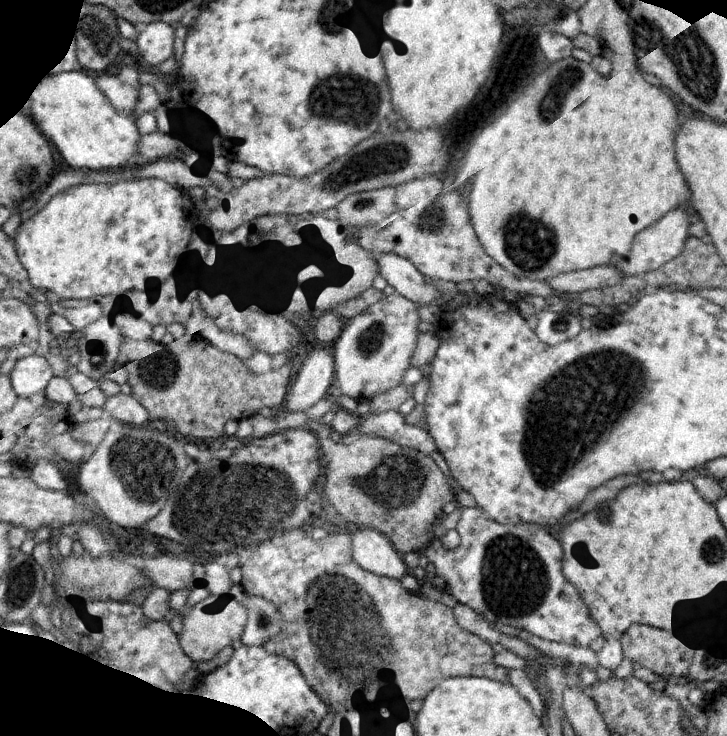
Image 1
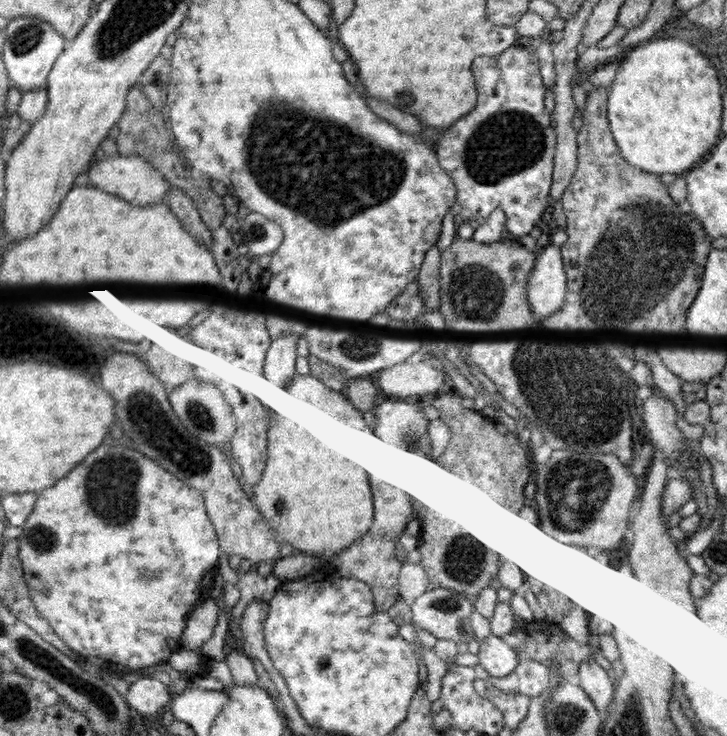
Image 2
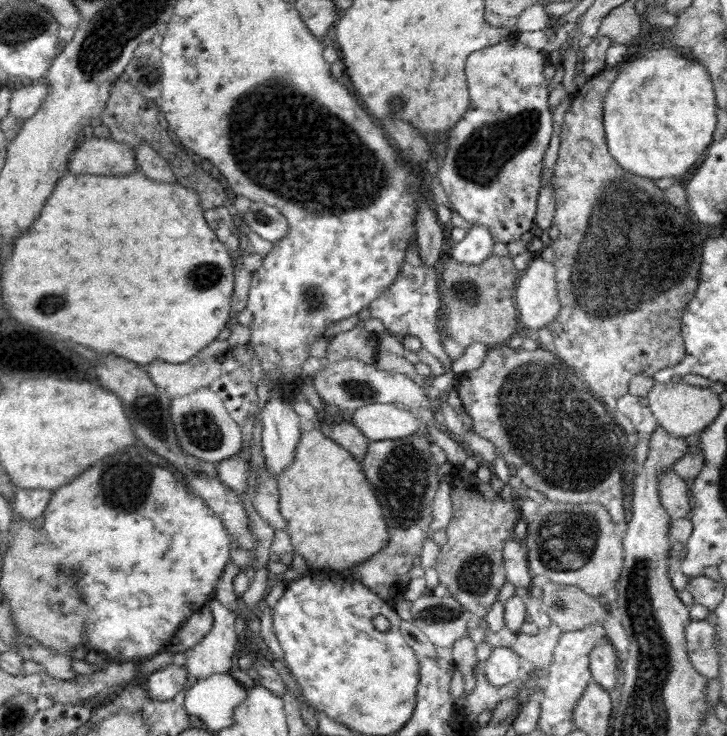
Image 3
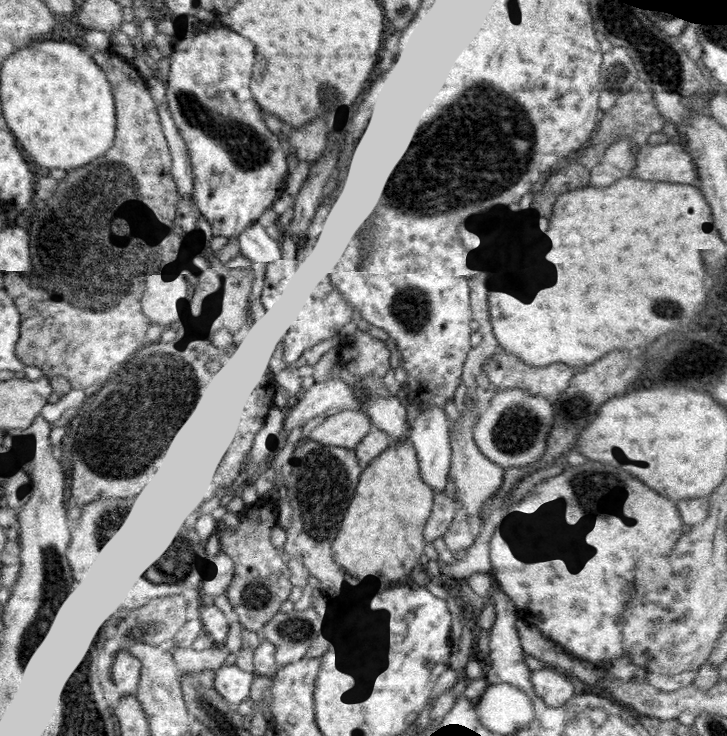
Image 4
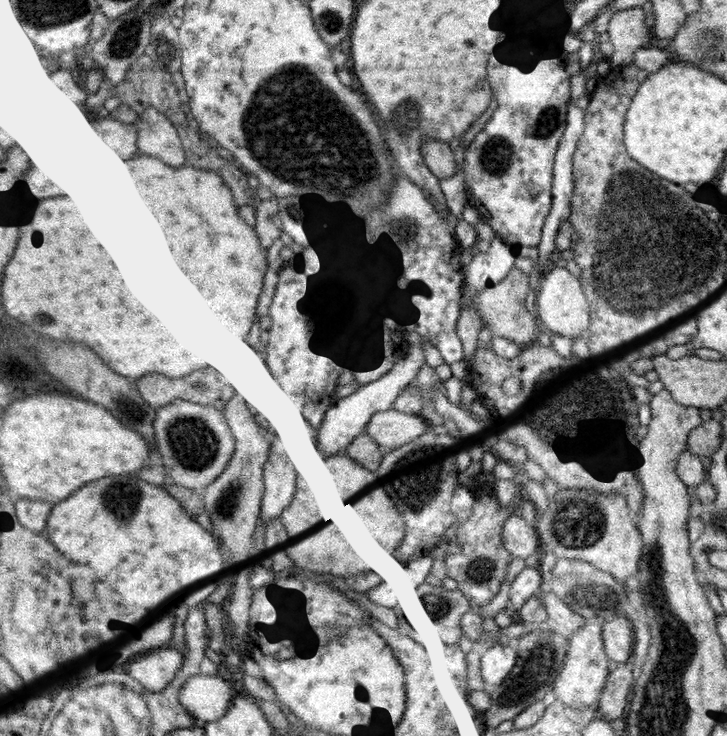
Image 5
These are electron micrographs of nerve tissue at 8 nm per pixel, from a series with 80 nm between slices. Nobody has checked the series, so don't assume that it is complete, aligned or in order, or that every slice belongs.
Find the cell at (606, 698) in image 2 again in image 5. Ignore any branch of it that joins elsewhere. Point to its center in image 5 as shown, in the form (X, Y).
(619, 635)

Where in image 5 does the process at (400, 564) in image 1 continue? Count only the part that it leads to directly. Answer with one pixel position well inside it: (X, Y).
(562, 307)

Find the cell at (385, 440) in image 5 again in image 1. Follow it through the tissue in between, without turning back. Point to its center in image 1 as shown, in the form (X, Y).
(316, 372)

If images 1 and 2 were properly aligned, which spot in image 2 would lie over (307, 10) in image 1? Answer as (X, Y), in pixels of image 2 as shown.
(47, 570)

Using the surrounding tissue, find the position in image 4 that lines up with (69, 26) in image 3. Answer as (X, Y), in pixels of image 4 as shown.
(691, 37)

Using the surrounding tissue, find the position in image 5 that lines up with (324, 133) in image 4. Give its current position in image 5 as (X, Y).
(417, 144)

